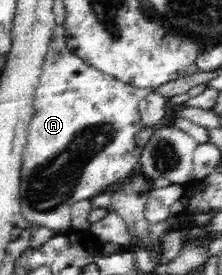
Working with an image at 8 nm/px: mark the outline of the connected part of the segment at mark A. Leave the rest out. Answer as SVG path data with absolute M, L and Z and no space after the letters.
M57 25L53 29L52 39L49 43L49 50L43 64L40 82L38 83L35 98L34 98L34 114L29 124L26 136L26 143L24 152L22 154L21 164L21 187L20 187L20 198L21 198L21 213L25 217L28 223L33 227L47 226L51 228L57 234L66 234L70 230L70 209L75 202L81 200L87 200L93 198L93 196L99 195L100 193L108 193L111 188L116 185L121 185L125 178L131 176L133 172L136 172L139 168L138 162L143 147L139 147L135 142L135 137L144 128L140 120L140 112L138 110L141 100L151 94L153 90L145 88L136 88L135 86L124 84L114 78L111 74L105 74L89 65L87 65L79 56L69 51L66 43L65 28L64 25Z

